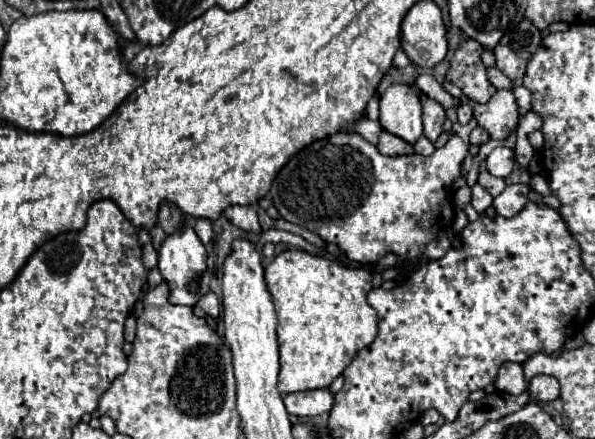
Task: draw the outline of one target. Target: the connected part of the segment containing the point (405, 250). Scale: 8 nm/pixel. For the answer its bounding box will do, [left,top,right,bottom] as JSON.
[269,131,467,265]

